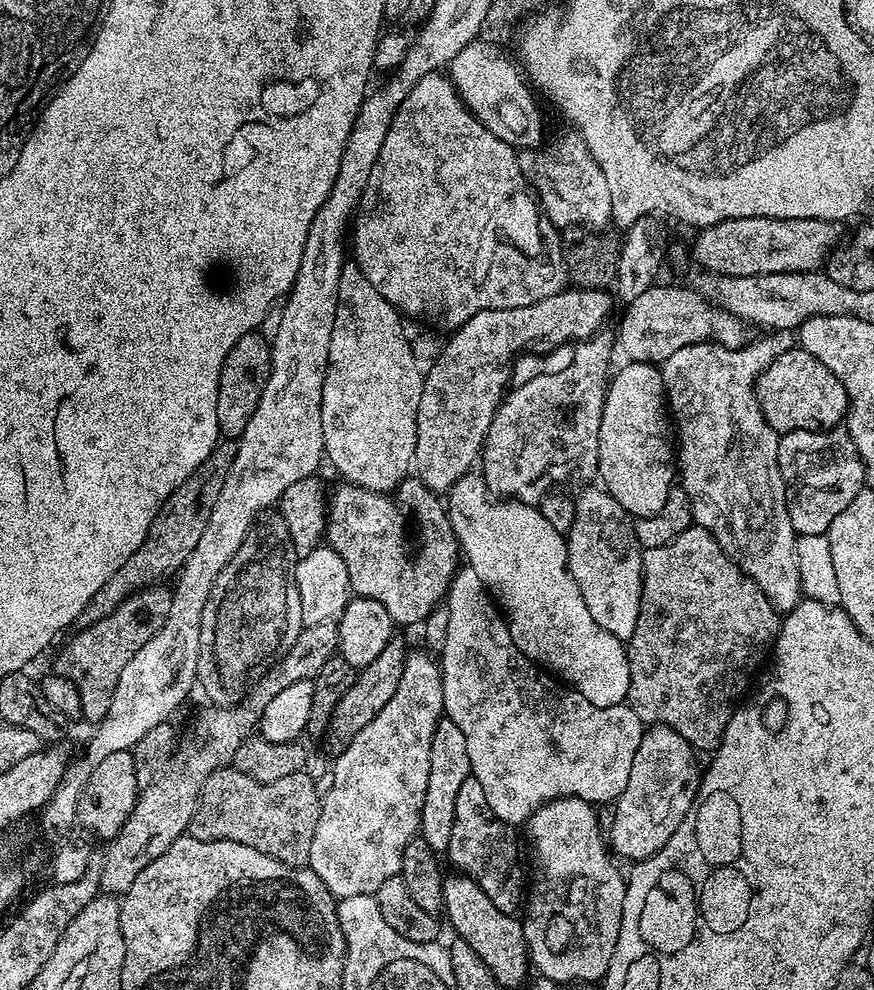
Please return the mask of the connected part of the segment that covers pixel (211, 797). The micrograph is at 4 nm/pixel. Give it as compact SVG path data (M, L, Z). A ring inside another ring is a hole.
M231 766L214 770L204 780L194 818L190 818L188 823L187 835L199 840L242 842L242 846L254 846L254 850L286 866L303 868L310 858L310 846L314 842L314 830L318 830L322 803L321 789L316 789L315 782L308 775L307 771L295 772L286 774L286 778L278 778L278 782L258 782Z

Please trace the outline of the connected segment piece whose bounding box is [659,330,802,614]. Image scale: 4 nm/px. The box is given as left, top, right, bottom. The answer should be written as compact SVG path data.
M776 330L771 334L764 334L762 336L764 337L761 340L754 341L753 339L751 342L746 343L744 347L740 348L727 348L724 345L713 342L711 339L684 346L670 355L670 358L666 358L659 365L659 370L660 377L664 380L666 404L670 409L671 419L674 421L674 436L678 441L678 484L690 498L693 521L699 527L706 529L716 539L728 557L760 587L766 594L766 598L770 598L770 602L776 607L776 611L781 614L786 614L790 609L796 607L802 599L798 550L796 549L797 534L794 526L790 522L784 479L778 466L778 442L780 441L780 436L770 426L770 422L767 421L763 410L760 408L760 402L756 392L756 381L758 375L764 372L779 355L784 351L790 351L794 347L794 336L788 330Z

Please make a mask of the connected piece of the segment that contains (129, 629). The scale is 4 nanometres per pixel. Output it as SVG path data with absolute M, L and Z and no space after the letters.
M164 586L146 587L134 598L121 602L109 617L102 618L89 628L81 628L76 637L56 656L54 672L69 679L77 688L81 699L80 715L92 726L101 724L110 710L112 691L118 686L118 678L130 658L162 629L170 611L171 591Z

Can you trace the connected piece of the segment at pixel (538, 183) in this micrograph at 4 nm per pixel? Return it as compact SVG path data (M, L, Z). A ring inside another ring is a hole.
M575 130L568 131L565 136L557 138L553 148L521 151L517 158L520 172L534 189L535 199L547 223L549 220L552 224L560 224L559 226L607 229L611 221L612 195L606 182L606 174L602 174L598 162L594 162L580 133Z

